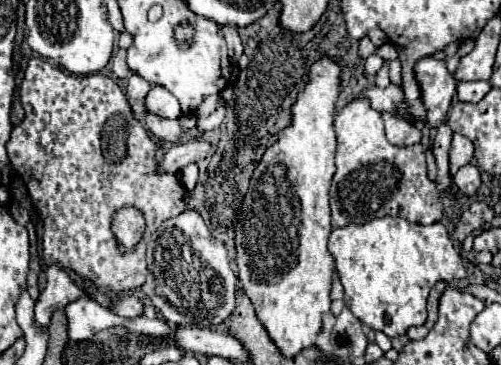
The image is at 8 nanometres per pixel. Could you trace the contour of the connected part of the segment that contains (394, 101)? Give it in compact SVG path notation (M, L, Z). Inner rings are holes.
M389 84L387 88L367 88L359 94L355 94L355 98L367 98L371 108L377 110L377 112L391 112L397 108L405 108L405 102L403 102L403 90L395 84Z

